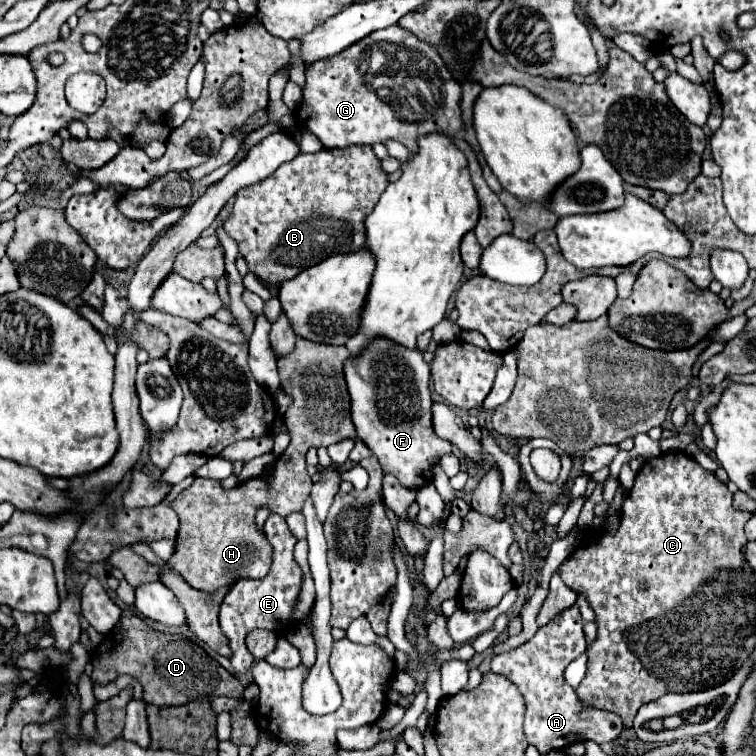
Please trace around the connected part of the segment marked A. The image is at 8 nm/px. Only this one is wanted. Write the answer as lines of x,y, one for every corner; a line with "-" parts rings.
572,605
572,609
564,609
564,613
558,613
548,625
540,627
528,643
508,653
492,657
492,671
508,677
524,695
526,699
524,733
528,743
536,745
540,753
548,753
552,749
558,751
576,741
588,739
596,743
614,741
624,729
618,715
584,707
584,703
576,697
576,689
572,689
564,681
566,665
576,657
580,657
588,647
582,625
584,621
580,617
580,609
578,605

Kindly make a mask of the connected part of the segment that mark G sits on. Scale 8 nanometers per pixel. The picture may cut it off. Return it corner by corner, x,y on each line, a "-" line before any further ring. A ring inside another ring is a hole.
390,25
388,29
370,33
364,41
352,45
352,49
344,49
344,53
336,57
328,57
328,61
316,61
316,65
306,73
302,102
295,117
304,121
304,129
314,133
326,149
356,143
374,145
394,139
416,155
418,137
428,133
454,137
462,129
460,97
460,83
452,77
440,55
410,31
-
408,73
432,73
432,105
428,103
428,109
422,105
422,95
404,93
404,79
-
382,87
388,87
390,93
394,93
394,101
376,95

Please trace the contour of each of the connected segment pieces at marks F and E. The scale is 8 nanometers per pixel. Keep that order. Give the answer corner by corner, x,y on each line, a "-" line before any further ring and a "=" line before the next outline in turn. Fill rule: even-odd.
390,341
372,343
358,359
344,363
344,375
352,399
352,421
358,437
378,457
382,469
392,473
406,489
420,489
432,481
432,469
438,459
452,453
452,445
440,439
432,429
432,391
430,391
430,367
422,359
420,349
406,349
=
272,513
266,523
264,523
264,533
274,547
274,557
272,557
272,567
270,573
264,579
240,579
224,597
220,605
220,629
228,637
230,645
230,663
236,673
246,673
252,667
252,655
244,645
244,637
248,631
260,627
260,629
270,629
270,631
284,631
290,623
290,615
294,609
294,603
300,593
302,585
302,571
298,563
294,561
294,543
296,537
290,533
284,517

